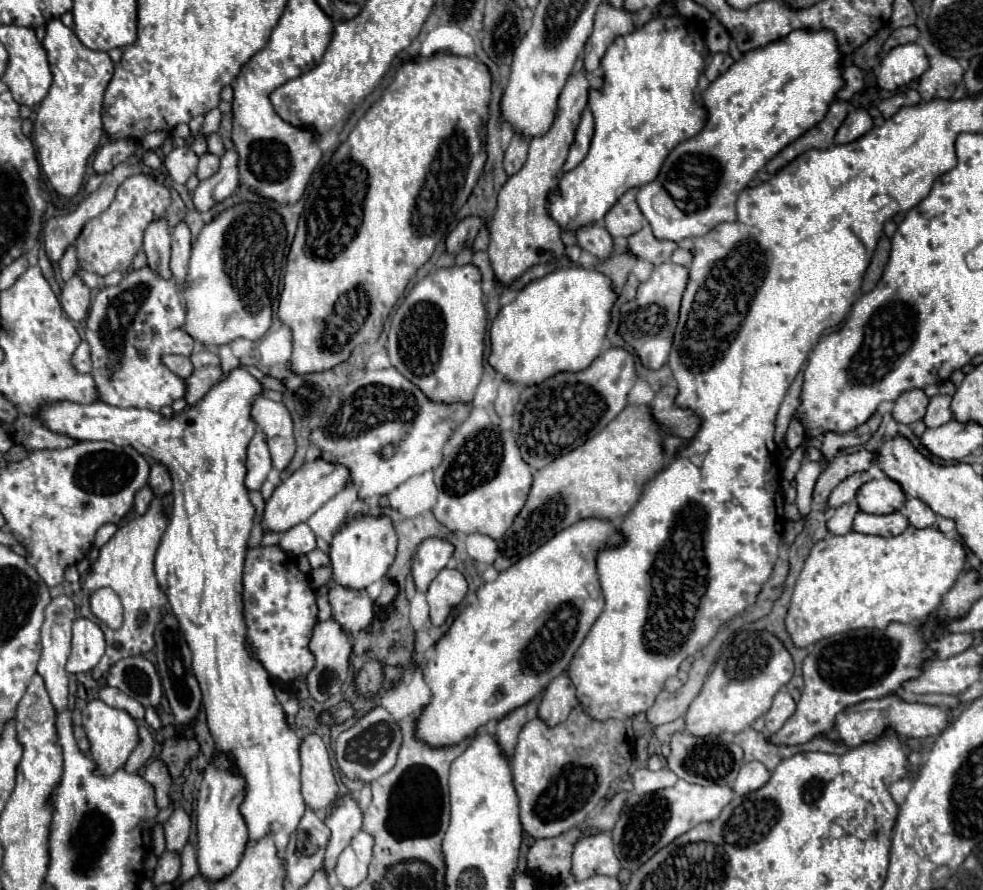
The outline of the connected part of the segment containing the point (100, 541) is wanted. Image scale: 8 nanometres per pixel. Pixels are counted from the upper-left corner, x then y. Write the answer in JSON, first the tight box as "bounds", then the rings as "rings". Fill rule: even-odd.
{"bounds":[95,523,117,549],"rings":[[[113,523],[103,525],[103,527],[97,531],[97,535],[95,535],[95,547],[97,547],[97,549],[103,547],[103,545],[113,537],[115,531],[117,531],[117,525],[113,525]]]}

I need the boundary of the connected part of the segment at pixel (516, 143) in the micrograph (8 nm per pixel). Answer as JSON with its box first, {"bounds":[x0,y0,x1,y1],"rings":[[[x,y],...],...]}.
{"bounds":[503,137,529,177],"rings":[[[513,137],[511,143],[509,143],[509,149],[505,151],[505,161],[503,161],[503,167],[505,167],[505,173],[511,177],[513,173],[517,173],[525,161],[527,161],[527,149],[529,149],[529,141],[521,139],[521,137]]]}

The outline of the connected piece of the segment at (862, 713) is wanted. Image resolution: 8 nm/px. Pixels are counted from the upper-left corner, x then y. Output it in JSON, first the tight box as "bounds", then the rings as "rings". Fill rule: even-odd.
{"bounds":[833,695,947,747],"rings":[[[887,695],[883,699],[875,699],[875,701],[861,701],[857,705],[847,707],[845,711],[841,711],[835,719],[833,725],[833,733],[835,733],[835,741],[843,743],[847,747],[859,747],[865,741],[873,741],[877,739],[885,727],[893,727],[897,731],[897,735],[901,739],[923,739],[923,737],[931,737],[941,733],[947,727],[947,711],[941,707],[933,707],[933,705],[921,705],[921,703],[905,703],[899,699],[899,695]]]}

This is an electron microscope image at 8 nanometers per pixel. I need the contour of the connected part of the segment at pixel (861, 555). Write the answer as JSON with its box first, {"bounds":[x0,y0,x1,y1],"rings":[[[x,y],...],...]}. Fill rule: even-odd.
{"bounds":[785,527,965,647],"rings":[[[907,527],[897,537],[875,537],[863,533],[831,535],[813,545],[797,585],[791,597],[791,605],[785,617],[787,633],[797,647],[809,647],[821,637],[829,639],[837,633],[849,633],[853,629],[887,629],[889,623],[913,623],[925,621],[937,610],[941,597],[951,589],[964,570],[965,549],[959,541],[945,539],[937,527],[915,529]]]}

